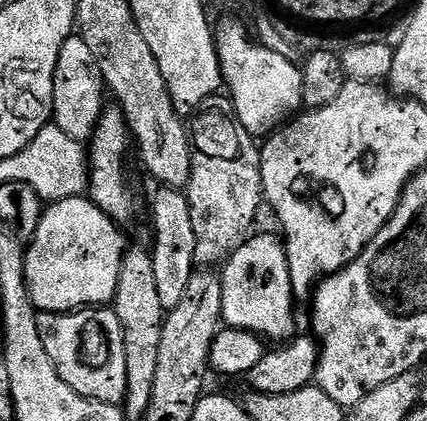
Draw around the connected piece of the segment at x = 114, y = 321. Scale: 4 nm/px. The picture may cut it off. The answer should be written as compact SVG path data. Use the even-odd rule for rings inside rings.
M108 306L87 307L79 311L43 311L38 314L39 337L43 337L43 349L47 349L47 357L51 357L51 365L63 377L75 393L95 403L110 405L124 404L127 393L127 349L123 349L123 325L119 325L119 317Z

